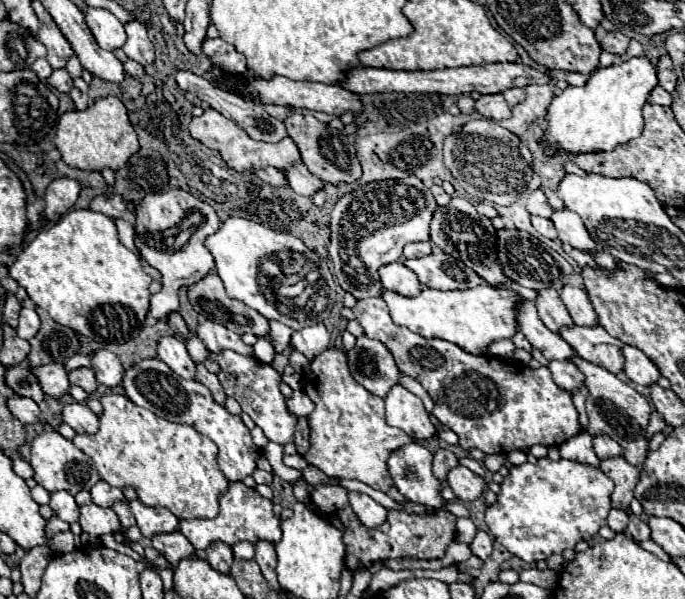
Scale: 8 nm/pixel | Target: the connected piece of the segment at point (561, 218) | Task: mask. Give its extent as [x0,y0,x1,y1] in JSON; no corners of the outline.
[551,209,597,257]

